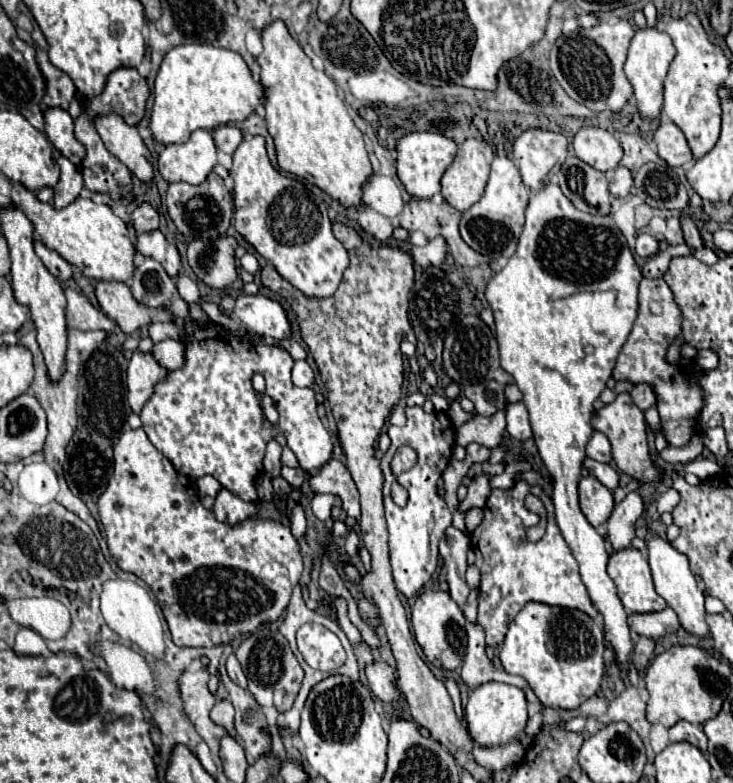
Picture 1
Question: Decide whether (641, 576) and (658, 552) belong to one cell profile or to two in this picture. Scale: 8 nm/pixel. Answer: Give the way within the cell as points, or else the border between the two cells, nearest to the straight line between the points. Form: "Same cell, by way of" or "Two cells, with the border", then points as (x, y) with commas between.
Two cells, with the border (647, 555), (655, 590), (665, 600), (667, 607)

